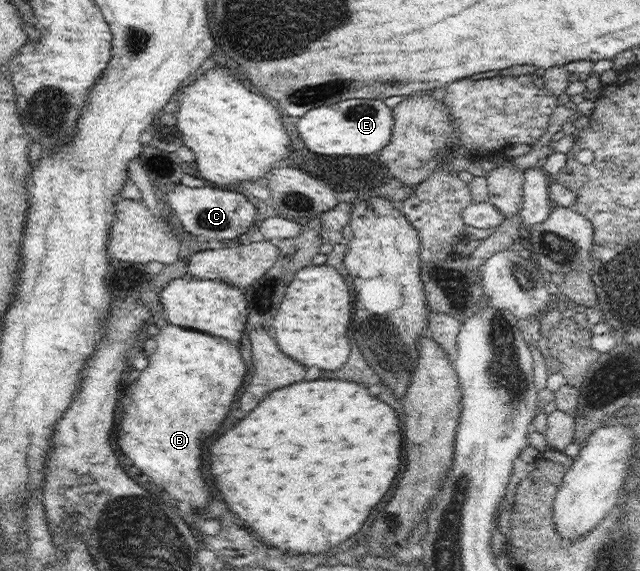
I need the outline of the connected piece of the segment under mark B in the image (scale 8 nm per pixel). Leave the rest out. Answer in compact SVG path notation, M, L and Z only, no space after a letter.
M166 322L154 336L156 349L148 359L148 366L140 372L138 380L130 384L130 406L120 420L118 446L154 484L162 486L176 500L186 500L192 506L202 506L210 500L210 490L200 474L202 442L226 418L236 392L246 376L246 366L240 358L240 349L228 339L206 334L204 331L176 326Z

